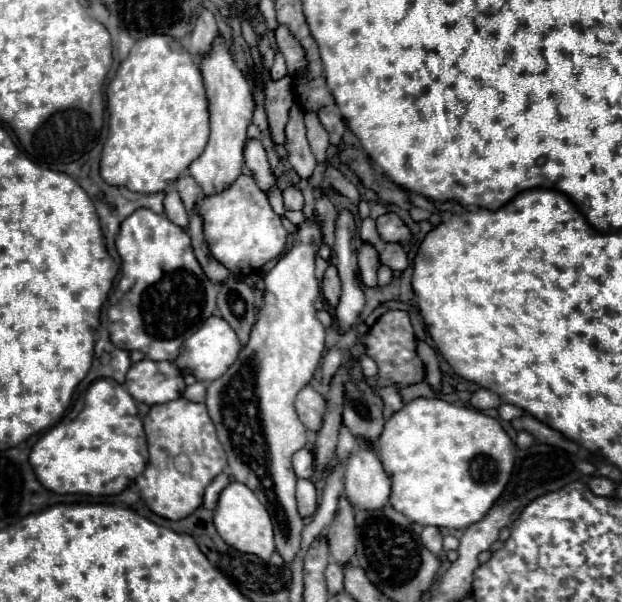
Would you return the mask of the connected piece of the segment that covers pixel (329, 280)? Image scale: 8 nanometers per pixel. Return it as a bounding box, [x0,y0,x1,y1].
[322,266,340,308]

